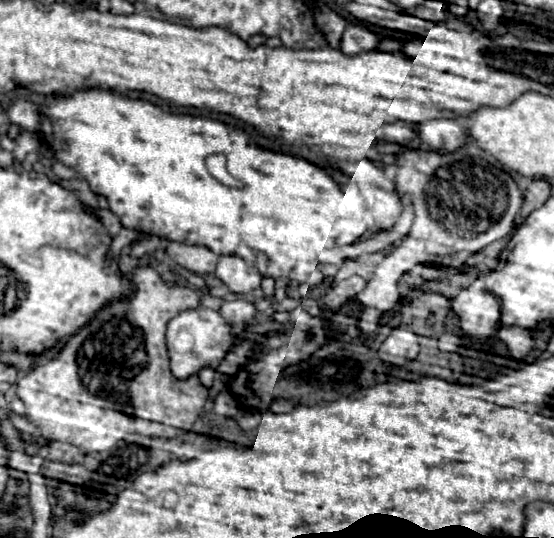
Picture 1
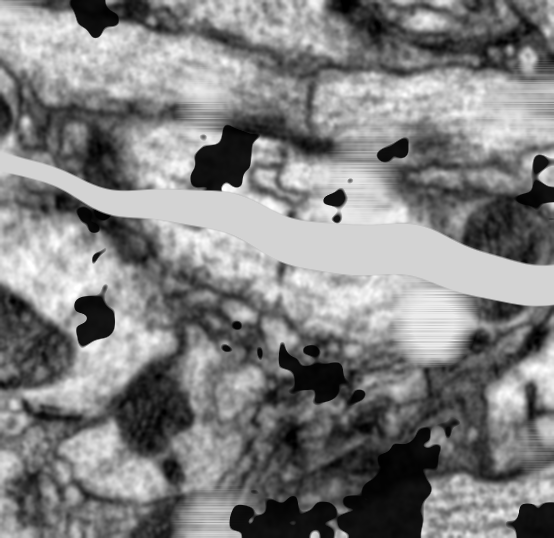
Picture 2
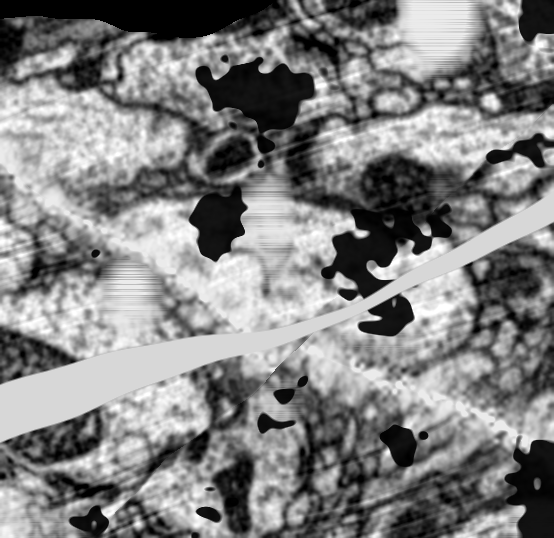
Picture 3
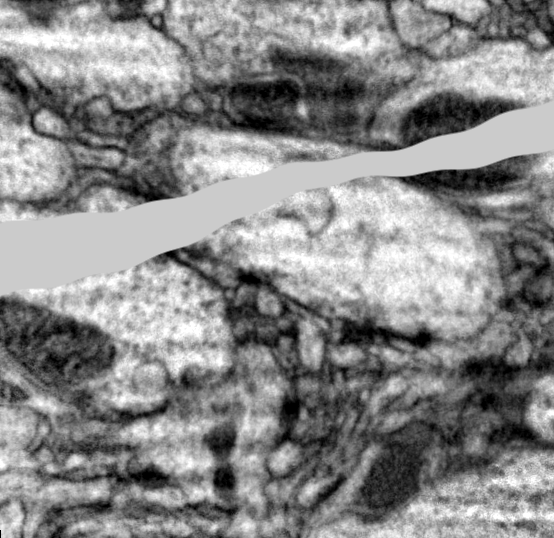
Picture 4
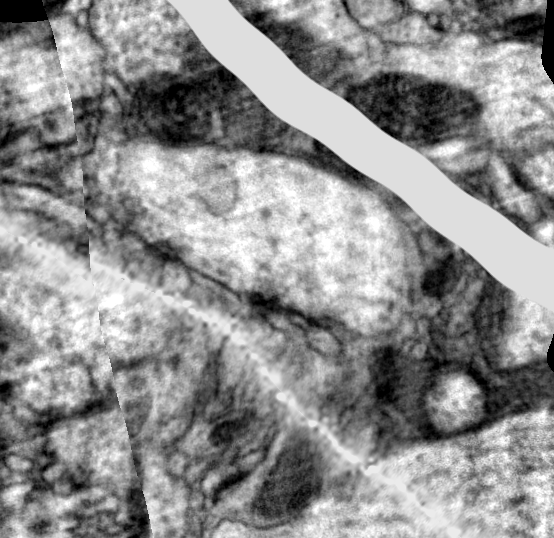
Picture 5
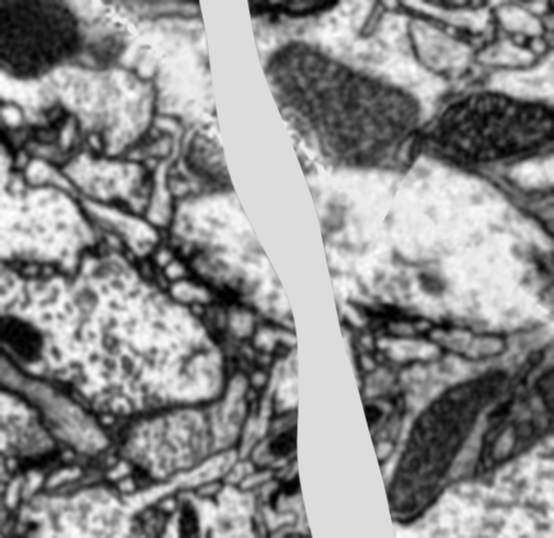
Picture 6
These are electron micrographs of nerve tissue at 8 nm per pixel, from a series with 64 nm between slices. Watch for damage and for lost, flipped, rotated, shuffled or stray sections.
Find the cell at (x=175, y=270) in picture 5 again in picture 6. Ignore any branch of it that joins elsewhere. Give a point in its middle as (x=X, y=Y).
(x=242, y=320)

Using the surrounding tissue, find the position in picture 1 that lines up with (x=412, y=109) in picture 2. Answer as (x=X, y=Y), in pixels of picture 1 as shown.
(x=361, y=97)

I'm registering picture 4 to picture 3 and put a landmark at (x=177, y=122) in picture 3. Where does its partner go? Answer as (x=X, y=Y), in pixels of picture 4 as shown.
(x=224, y=59)

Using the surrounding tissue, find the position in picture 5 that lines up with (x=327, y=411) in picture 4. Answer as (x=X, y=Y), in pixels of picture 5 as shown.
(x=246, y=391)

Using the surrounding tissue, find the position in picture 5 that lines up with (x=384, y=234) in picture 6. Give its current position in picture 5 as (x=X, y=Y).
(x=263, y=231)

